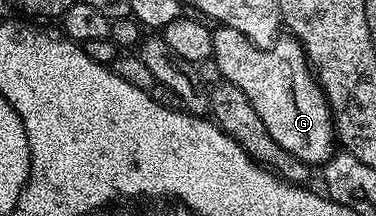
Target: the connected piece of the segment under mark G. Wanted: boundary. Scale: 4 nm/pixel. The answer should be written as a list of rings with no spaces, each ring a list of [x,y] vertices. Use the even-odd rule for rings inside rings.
[[[226,25],[213,28],[212,38],[212,59],[217,61],[223,80],[238,87],[238,91],[242,91],[242,95],[250,99],[250,107],[254,107],[254,111],[258,111],[258,119],[266,123],[266,131],[270,131],[270,139],[274,139],[276,149],[294,155],[309,167],[323,167],[338,149],[336,122],[332,120],[332,108],[328,106],[324,93],[316,84],[308,58],[304,56],[299,41],[291,35],[284,35],[268,49],[263,49],[256,46],[242,32],[232,30]]]

